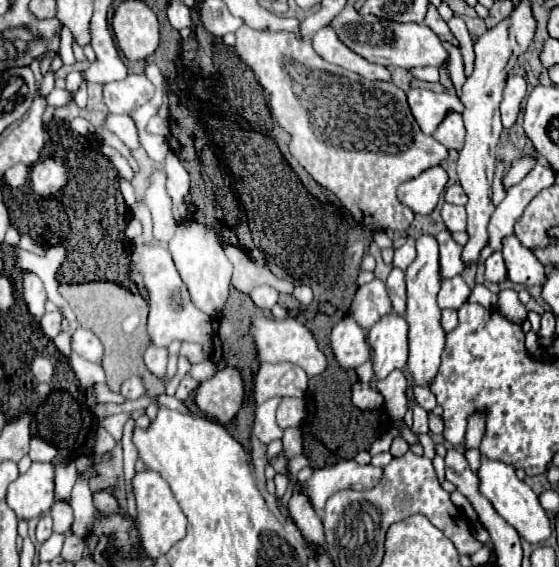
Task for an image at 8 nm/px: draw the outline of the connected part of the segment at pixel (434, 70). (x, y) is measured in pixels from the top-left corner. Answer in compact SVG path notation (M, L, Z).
M422 67L422 69L412 69L412 75L423 81L436 83L439 81L439 68L437 67Z

